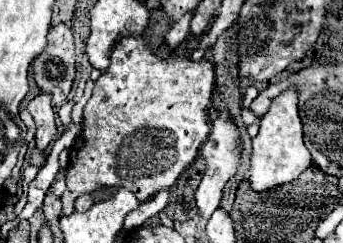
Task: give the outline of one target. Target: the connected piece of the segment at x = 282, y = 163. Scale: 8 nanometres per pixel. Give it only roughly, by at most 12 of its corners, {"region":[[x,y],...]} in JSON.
{"region":[[299,91],[277,95],[251,151],[251,187],[295,181],[311,155]]}

